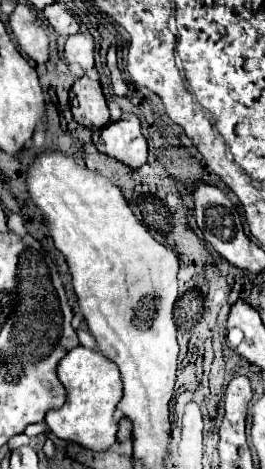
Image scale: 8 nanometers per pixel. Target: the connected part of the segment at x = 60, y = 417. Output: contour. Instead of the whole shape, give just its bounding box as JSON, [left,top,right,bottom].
[46,347,122,451]

